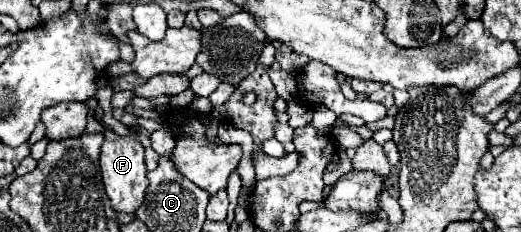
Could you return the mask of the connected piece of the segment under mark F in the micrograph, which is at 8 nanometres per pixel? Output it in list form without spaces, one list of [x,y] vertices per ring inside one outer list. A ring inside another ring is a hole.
[[[132,129],[130,135],[118,137],[114,141],[104,141],[102,151],[100,151],[100,171],[102,171],[102,181],[106,195],[110,197],[110,203],[114,211],[124,211],[124,213],[134,213],[144,199],[148,179],[146,179],[146,165],[144,165],[144,147],[138,141],[138,129]]]

